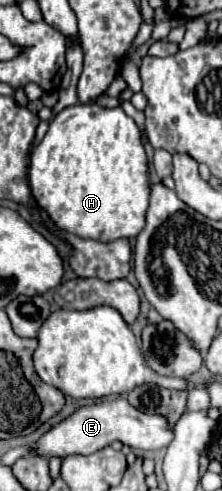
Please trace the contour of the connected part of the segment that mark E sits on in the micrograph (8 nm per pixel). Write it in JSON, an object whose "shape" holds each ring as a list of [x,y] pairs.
{"shape":[[[126,397],[106,399],[92,405],[84,405],[76,409],[70,417],[56,423],[50,431],[46,431],[32,447],[32,455],[38,457],[70,457],[70,455],[90,455],[114,441],[122,441],[124,445],[132,449],[162,449],[170,445],[172,429],[168,427],[168,421],[158,415],[146,415],[138,409],[134,409]]]}

